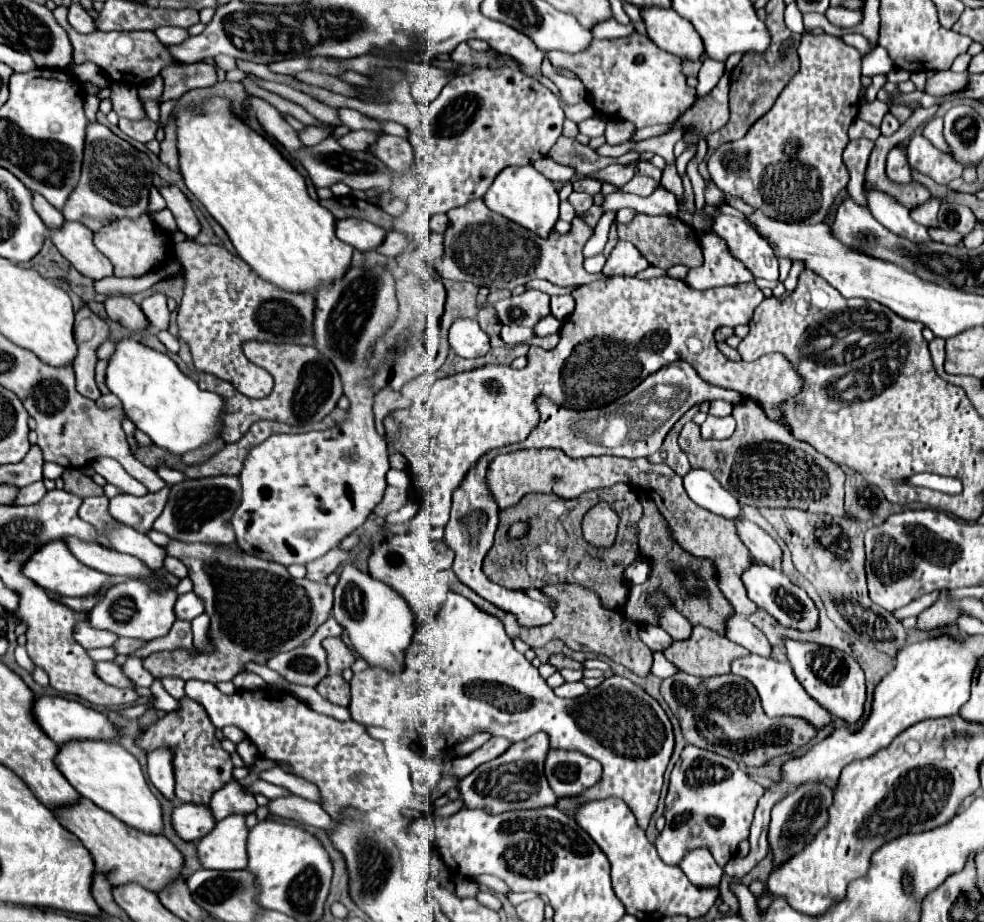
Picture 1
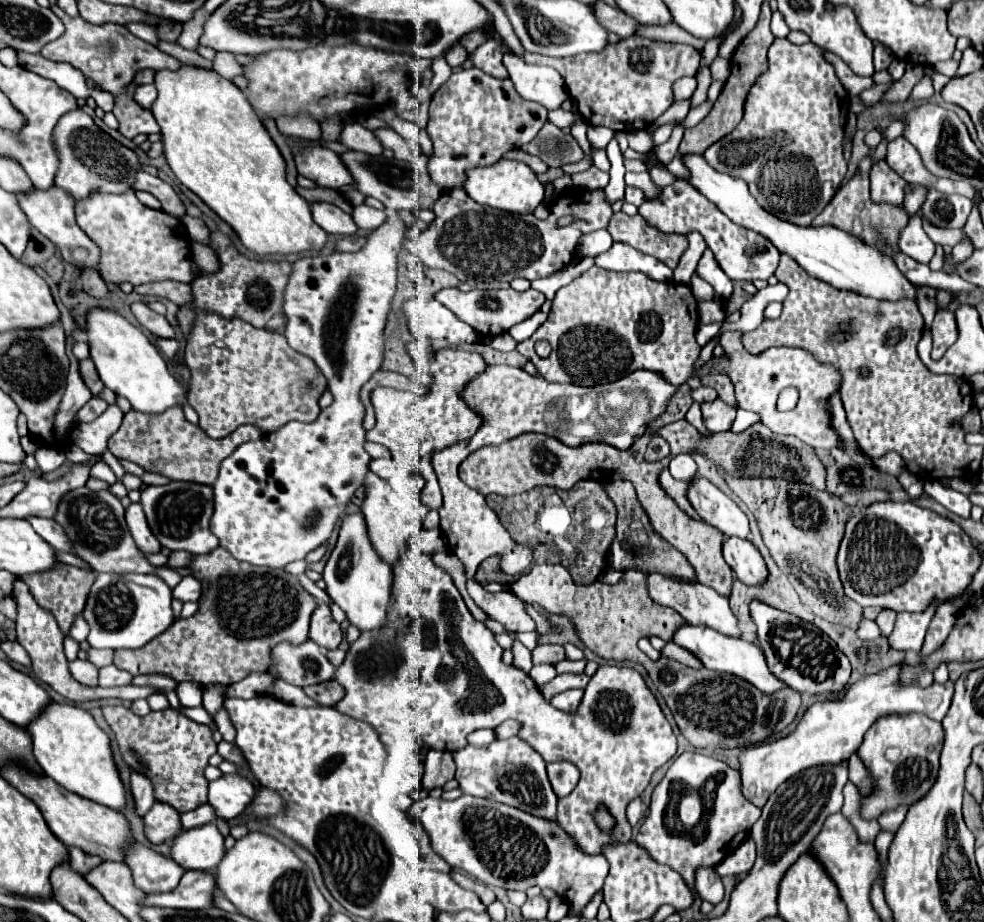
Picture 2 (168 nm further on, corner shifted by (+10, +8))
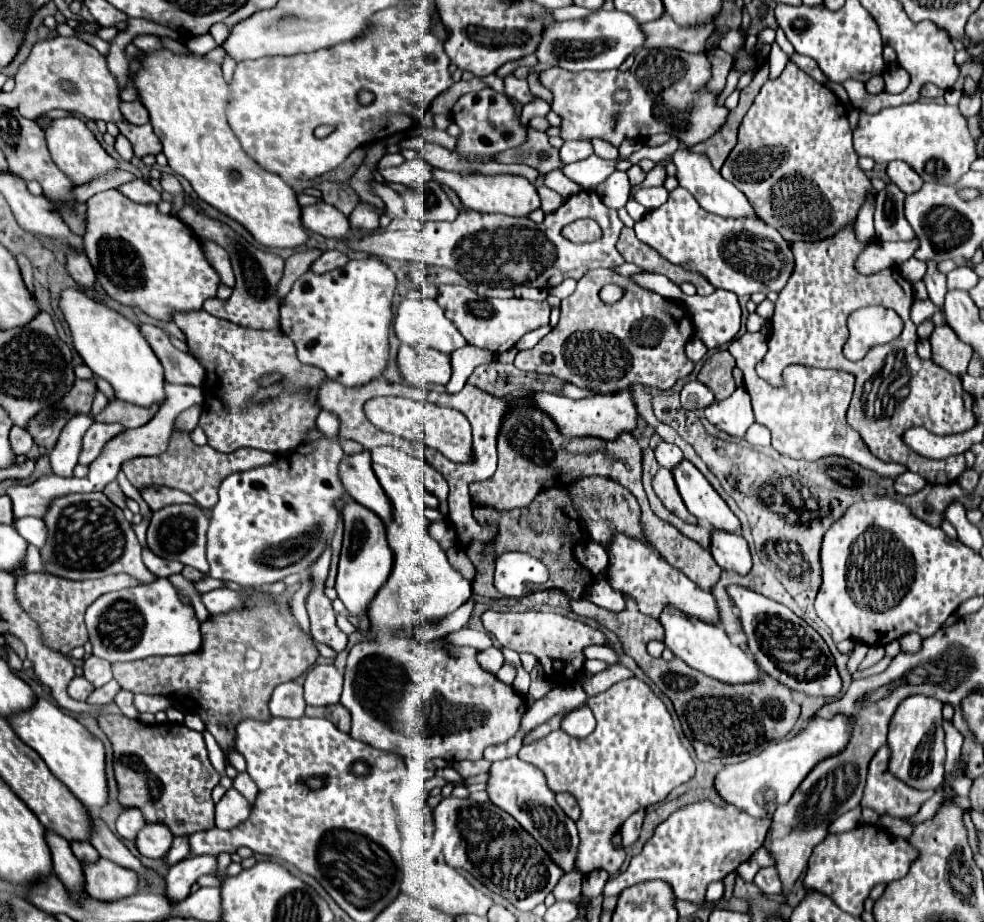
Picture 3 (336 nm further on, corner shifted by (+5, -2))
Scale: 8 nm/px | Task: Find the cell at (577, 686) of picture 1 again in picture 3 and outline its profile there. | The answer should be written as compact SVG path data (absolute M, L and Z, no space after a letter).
M573 710L571 714L567 714L567 718L563 718L563 726L561 726L569 736L575 738L585 738L595 730L595 716L589 710Z

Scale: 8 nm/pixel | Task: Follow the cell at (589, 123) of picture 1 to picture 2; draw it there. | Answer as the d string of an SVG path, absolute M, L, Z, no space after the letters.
M558 108L558 110L548 112L548 120L552 124L556 124L558 128L568 128L568 126L572 128L578 120L582 120L582 116L578 112L574 112L574 110L562 110L562 108Z

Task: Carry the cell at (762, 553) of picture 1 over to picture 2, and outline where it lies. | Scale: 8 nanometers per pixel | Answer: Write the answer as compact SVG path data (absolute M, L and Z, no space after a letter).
M698 478L694 480L694 484L690 484L688 500L692 502L700 518L716 526L724 536L738 536L744 540L750 538L746 514L736 506L736 502L732 502L706 478Z

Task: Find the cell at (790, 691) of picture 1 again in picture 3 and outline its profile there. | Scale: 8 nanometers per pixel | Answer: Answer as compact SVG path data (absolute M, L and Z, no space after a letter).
M673 606L663 608L659 622L665 630L665 646L671 648L673 654L677 658L681 658L683 662L687 662L691 668L695 668L711 678L717 678L721 682L727 682L727 684L755 682L755 678L761 676L755 658L743 652L747 650L741 650L739 646L731 644L731 640L727 638L725 630L721 626L709 624L699 618L691 618Z

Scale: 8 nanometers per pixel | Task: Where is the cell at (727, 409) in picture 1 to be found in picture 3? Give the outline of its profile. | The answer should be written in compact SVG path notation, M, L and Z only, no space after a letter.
M691 380L681 390L681 406L687 410L703 410L713 402L711 390L699 380Z

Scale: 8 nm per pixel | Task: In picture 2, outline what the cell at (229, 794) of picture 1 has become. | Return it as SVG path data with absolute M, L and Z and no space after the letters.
M202 804L186 814L182 814L182 828L184 830L190 830L190 828L196 828L196 826L202 826L202 824L208 824L216 818L214 814L214 808L210 804Z

